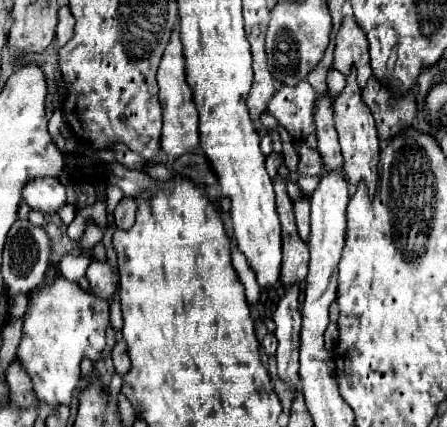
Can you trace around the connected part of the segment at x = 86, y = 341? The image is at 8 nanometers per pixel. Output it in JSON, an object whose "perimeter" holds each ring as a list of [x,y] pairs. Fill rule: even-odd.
{"perimeter":[[[53,264],[47,266],[43,282],[31,292],[29,308],[27,314],[23,316],[23,336],[17,348],[17,362],[21,368],[27,372],[27,376],[33,382],[35,396],[39,404],[49,404],[49,406],[69,406],[73,390],[79,384],[79,364],[83,358],[89,358],[91,362],[97,362],[101,358],[101,352],[105,348],[105,332],[109,328],[109,304],[105,300],[99,300],[91,292],[83,290],[77,282],[71,282],[63,276],[57,274],[57,268]]]}

